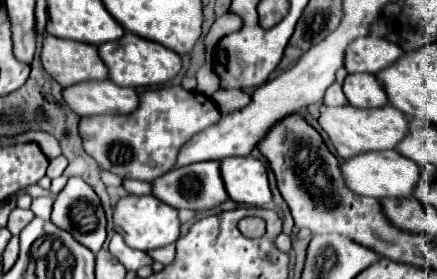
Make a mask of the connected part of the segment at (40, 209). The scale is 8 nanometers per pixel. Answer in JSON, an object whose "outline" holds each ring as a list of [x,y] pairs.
{"outline":[[[33,198],[33,202],[31,202],[31,212],[33,212],[37,218],[49,220],[49,216],[51,216],[51,206],[53,206],[53,198]]]}

